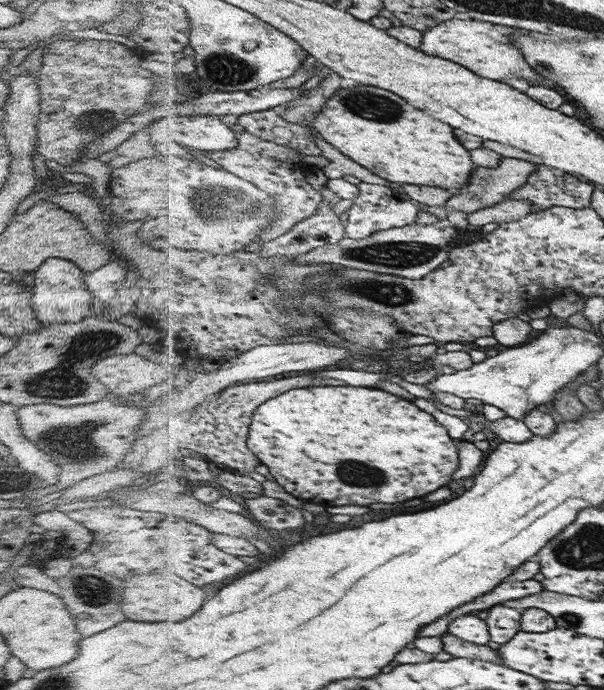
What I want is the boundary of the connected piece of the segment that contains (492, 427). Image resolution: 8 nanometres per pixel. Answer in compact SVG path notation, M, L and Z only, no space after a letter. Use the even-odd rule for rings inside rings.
M476 414L464 419L467 422L478 422L485 427L485 431L502 441L511 440L513 443L526 442L532 438L533 432L526 426L524 421L516 418L502 418L498 421L488 421L481 414Z

